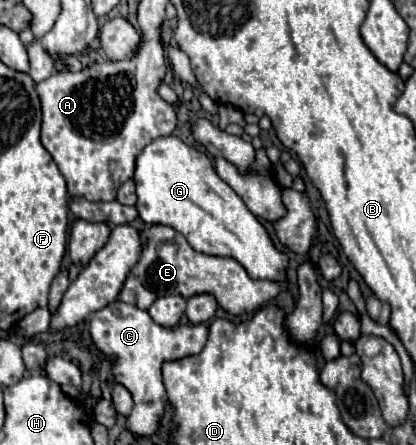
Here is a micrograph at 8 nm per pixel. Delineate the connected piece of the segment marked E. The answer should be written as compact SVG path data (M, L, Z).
M150 226L140 232L144 238L142 254L136 266L128 272L126 282L118 294L120 302L148 310L156 298L162 296L182 296L184 300L196 294L214 294L218 308L232 316L252 314L260 310L266 302L274 300L278 294L288 290L288 278L284 280L254 280L248 276L244 266L234 258L208 256L196 252L186 238L170 226Z

